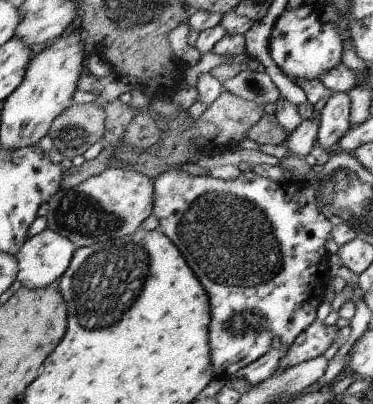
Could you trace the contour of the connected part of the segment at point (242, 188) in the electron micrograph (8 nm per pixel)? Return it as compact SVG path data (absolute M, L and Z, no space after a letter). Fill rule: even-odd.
M169 171L160 174L154 183L154 209L152 213L158 218L159 230L170 238L170 241L178 248L178 251L184 257L184 261L192 269L192 273L196 275L196 279L200 281L200 285L204 287L208 299L210 299L210 325L208 325L208 347L210 347L210 355L212 355L212 367L214 367L214 375L216 378L231 378L236 371L248 367L250 363L254 363L260 359L272 345L275 338L280 340L282 347L290 347L292 342L298 337L304 329L310 327L316 320L317 306L324 302L324 291L328 289L330 283L329 256L330 253L324 245L328 238L331 237L332 224L324 216L318 206L317 198L319 193L314 186L309 186L305 181L296 181L294 179L284 180L282 182L271 181L266 177L262 177L253 172L242 172L236 179L223 180L222 178L213 178L212 176L193 176L185 171ZM236 313L254 313L254 315L262 315L264 319L264 327L246 331L246 333L232 333L230 329L230 321L234 319Z

